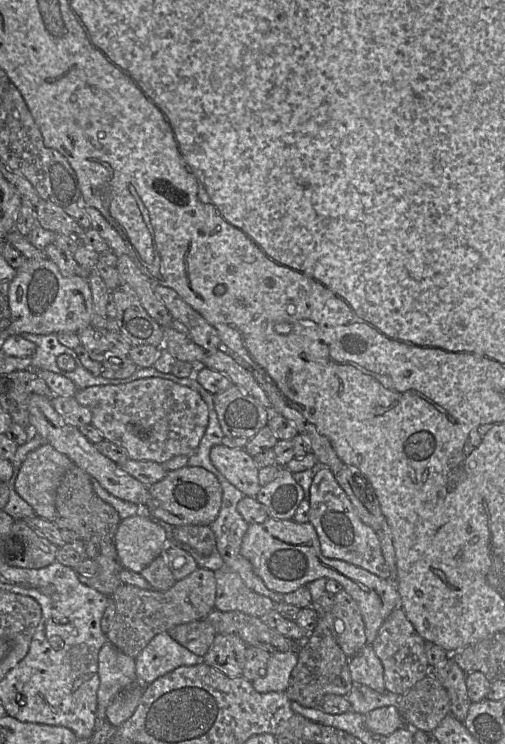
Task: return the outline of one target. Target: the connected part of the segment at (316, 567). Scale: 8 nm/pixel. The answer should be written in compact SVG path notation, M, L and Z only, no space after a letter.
M269 517L262 523L250 524L242 541L241 554L252 564L254 571L263 580L267 588L281 594L291 593L301 586L309 585L319 578L328 578L339 582L343 590L351 595L358 604L365 623L365 633L368 645L371 645L375 640L378 630L386 618L400 605L400 595L392 580L382 579L344 560L326 558L321 552L316 530L310 522L298 523L293 519L278 520Z

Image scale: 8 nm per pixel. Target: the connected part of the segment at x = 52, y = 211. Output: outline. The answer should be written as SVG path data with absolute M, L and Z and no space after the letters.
M40 199L34 207L37 223L53 233L81 240L84 229L64 209L51 201Z

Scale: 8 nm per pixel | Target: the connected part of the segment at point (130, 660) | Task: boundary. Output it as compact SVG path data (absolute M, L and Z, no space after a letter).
M107 641L98 654L100 684L97 692L97 718L105 720L106 710L114 697L137 681L135 658Z

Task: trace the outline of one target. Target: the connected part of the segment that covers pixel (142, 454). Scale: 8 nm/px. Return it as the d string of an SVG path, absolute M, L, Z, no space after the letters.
M164 378L89 386L78 389L74 398L91 411L91 423L104 440L125 449L132 460L162 464L175 456L190 456L198 448L209 422L208 406L196 390Z

